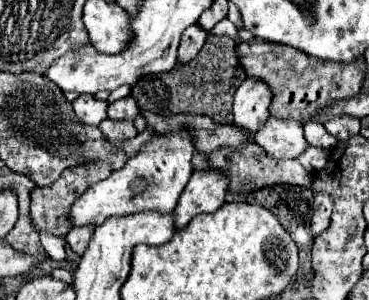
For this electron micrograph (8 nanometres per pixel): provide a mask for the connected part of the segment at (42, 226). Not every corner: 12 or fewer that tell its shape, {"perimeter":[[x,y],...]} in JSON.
{"perimeter":[[106,164],[76,166],[30,194],[38,232],[66,236],[70,206],[110,174]]}

